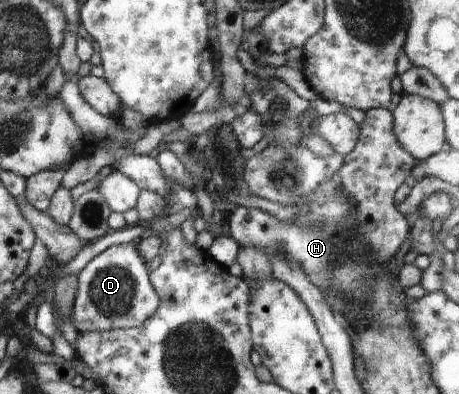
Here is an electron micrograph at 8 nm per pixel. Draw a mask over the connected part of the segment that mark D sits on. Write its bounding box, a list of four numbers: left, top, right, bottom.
[71,242,160,335]

